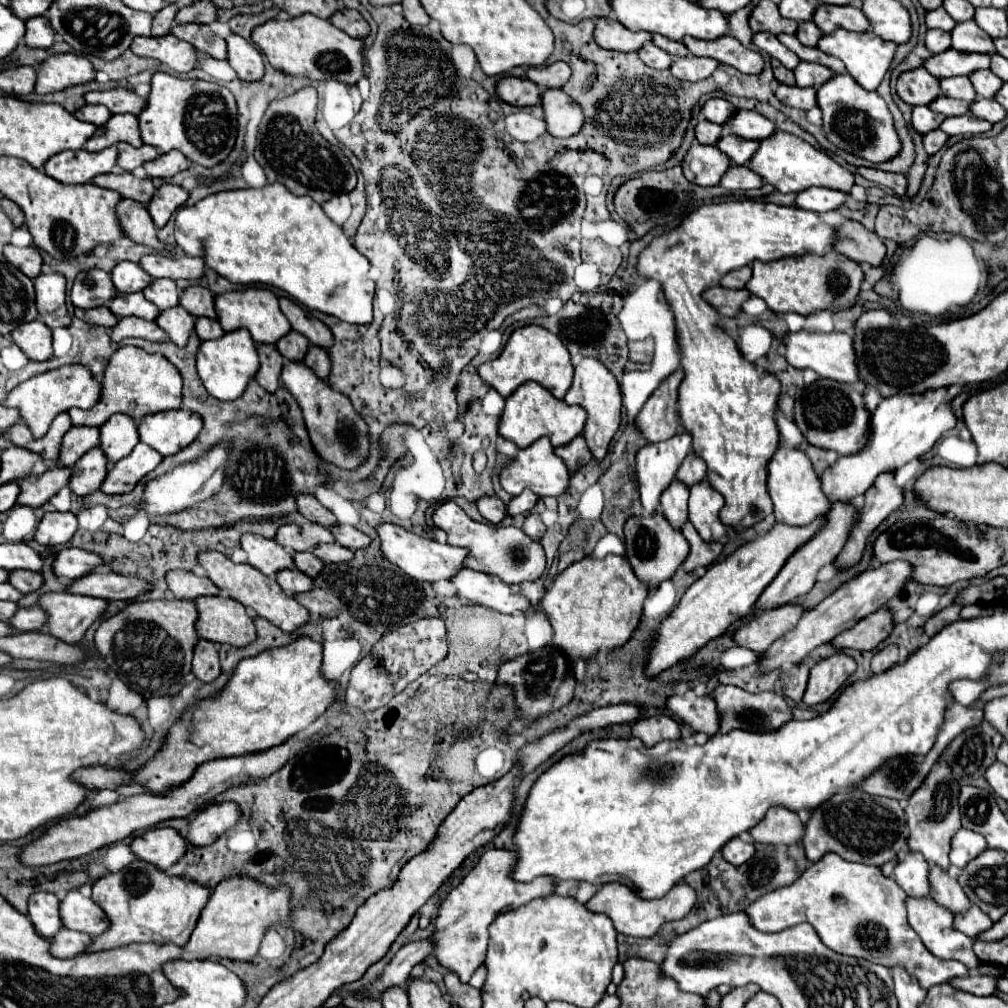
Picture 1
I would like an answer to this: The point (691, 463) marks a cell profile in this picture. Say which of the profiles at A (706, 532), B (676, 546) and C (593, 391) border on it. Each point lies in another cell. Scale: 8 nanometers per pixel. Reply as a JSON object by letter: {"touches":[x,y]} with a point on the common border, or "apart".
{"A":{"touches":[697,482]},"B":"apart","C":"apart"}

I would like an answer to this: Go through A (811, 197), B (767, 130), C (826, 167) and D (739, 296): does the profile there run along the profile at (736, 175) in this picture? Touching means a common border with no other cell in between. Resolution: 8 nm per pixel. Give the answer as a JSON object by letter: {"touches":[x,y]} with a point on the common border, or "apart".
{"A":"apart","B":"apart","C":{"touches":[756,172]},"D":"apart"}

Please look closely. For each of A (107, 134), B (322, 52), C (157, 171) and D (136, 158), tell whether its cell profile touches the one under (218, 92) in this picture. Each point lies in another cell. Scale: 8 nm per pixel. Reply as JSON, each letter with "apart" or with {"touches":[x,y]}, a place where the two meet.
{"A":{"touches":[139,130]},"B":"apart","C":{"touches":[180,152]},"D":{"touches":[153,147]}}

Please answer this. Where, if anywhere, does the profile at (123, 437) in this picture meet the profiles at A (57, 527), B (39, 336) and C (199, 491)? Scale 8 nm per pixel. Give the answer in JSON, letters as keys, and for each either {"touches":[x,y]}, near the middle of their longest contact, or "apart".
{"A":"apart","B":"apart","C":"apart"}

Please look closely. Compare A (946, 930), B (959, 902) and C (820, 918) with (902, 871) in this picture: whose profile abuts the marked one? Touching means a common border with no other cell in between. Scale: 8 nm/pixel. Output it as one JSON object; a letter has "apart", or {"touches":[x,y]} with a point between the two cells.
{"A":{"touches":[918,896]},"B":{"touches":[929,880]},"C":{"touches":[899,886]}}

